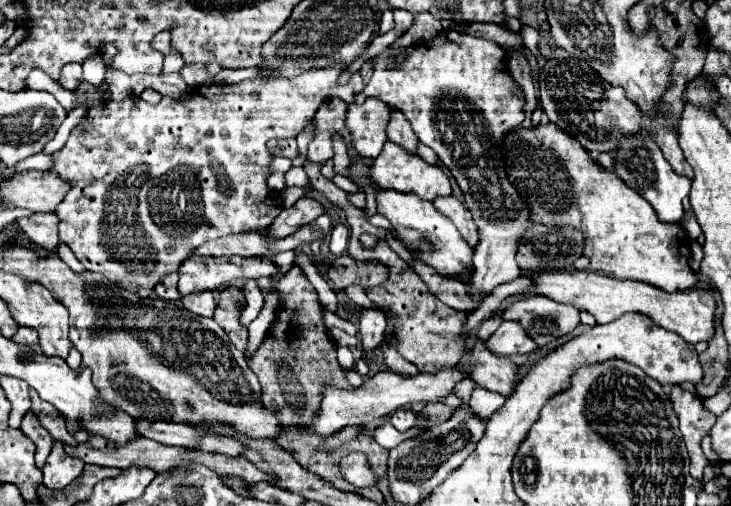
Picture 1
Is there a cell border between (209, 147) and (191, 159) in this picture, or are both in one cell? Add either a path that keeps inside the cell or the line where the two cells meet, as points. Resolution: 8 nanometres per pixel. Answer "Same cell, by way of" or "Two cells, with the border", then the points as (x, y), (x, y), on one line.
Same cell, by way of (200, 148)

